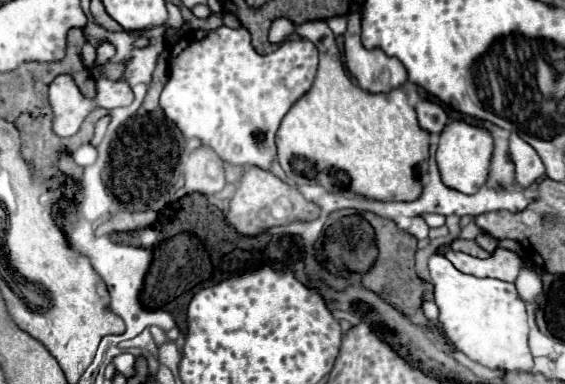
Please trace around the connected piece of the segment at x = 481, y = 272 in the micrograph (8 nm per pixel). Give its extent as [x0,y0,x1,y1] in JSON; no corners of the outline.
[445,248,523,282]

